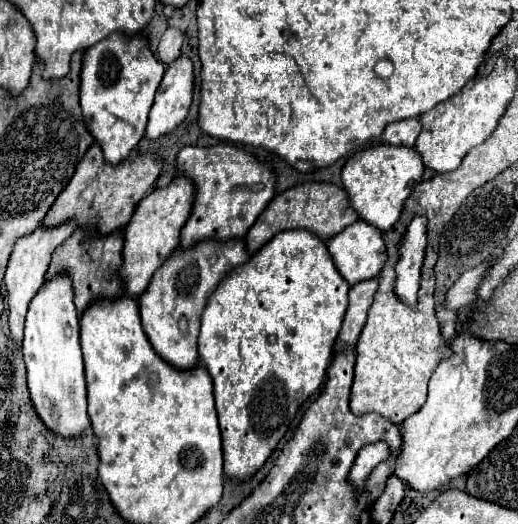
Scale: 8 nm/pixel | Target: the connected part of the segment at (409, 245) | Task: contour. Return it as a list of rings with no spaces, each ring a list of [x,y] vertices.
[[[415,216],[401,242],[401,260],[395,268],[397,270],[395,292],[407,304],[415,304],[415,296],[417,296],[417,288],[419,288],[419,270],[423,264],[425,246],[427,246],[425,218]]]

